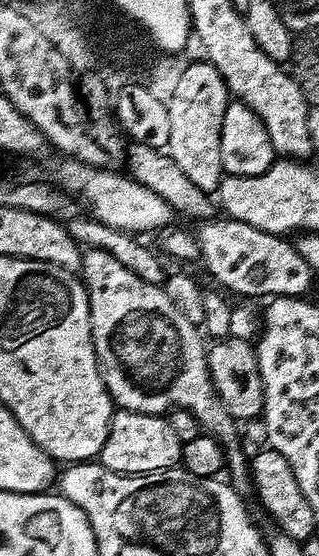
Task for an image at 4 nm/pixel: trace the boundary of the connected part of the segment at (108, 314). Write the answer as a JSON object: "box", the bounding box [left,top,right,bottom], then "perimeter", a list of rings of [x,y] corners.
{"box":[80,249,251,487],"perimeter":[[[85,249],[81,255],[80,272],[83,274],[85,290],[89,296],[89,318],[93,346],[97,352],[97,364],[101,367],[101,378],[111,395],[117,409],[130,409],[136,413],[155,413],[165,415],[174,409],[186,409],[198,426],[206,434],[217,438],[225,451],[225,469],[230,473],[232,484],[241,487],[251,477],[251,461],[241,450],[241,441],[237,438],[238,422],[223,407],[218,399],[213,381],[209,377],[209,355],[207,341],[202,330],[186,319],[171,303],[167,291],[160,285],[143,283],[139,275],[131,275],[115,255],[102,249]]]}

